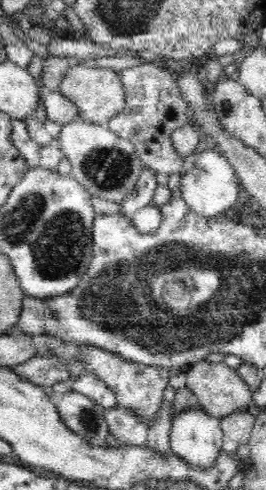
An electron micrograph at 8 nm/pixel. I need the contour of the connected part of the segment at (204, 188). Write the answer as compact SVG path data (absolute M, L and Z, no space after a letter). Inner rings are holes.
M204 148L197 153L195 166L182 176L180 190L182 198L189 208L201 216L217 217L230 208L235 207L239 200L239 178L231 164L218 152Z

